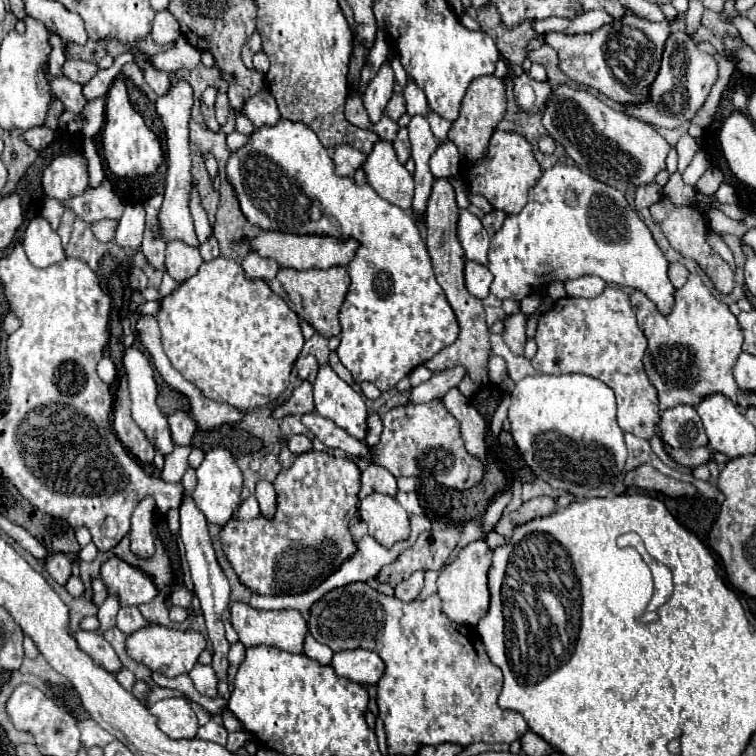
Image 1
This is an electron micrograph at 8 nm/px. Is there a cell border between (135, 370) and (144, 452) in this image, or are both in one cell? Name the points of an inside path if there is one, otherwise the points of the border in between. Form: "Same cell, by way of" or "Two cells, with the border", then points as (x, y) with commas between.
Two cells, with the border (124, 377), (127, 378), (131, 397), (132, 419), (144, 431), (146, 437), (155, 447), (155, 450)

